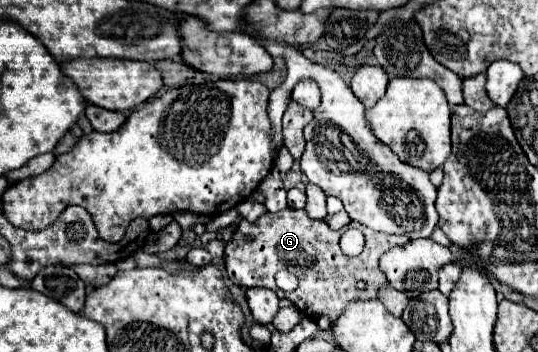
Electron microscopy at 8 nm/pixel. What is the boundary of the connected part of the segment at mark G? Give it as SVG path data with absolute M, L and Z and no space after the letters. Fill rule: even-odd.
M285 208L277 214L265 212L257 222L241 220L233 238L225 246L225 266L227 274L237 286L253 288L263 286L273 290L279 298L287 298L311 320L327 316L333 324L341 312L347 308L347 304L355 300L373 300L377 298L377 290L387 284L385 274L379 268L379 258L383 252L387 252L393 246L407 244L407 236L397 234L383 234L373 232L371 228L349 222L341 230L333 230L325 220L313 220L307 216L305 210ZM347 228L357 228L365 234L365 252L361 252L355 258L349 258L339 248L339 238ZM279 270L289 270L299 278L297 290L285 294L275 284L275 274ZM365 280L369 282L367 290L357 290L357 282Z

